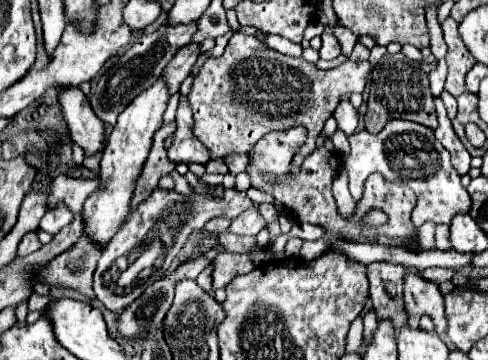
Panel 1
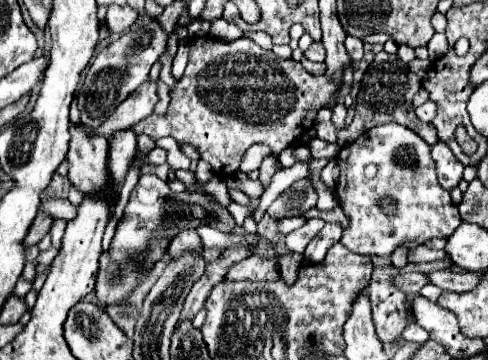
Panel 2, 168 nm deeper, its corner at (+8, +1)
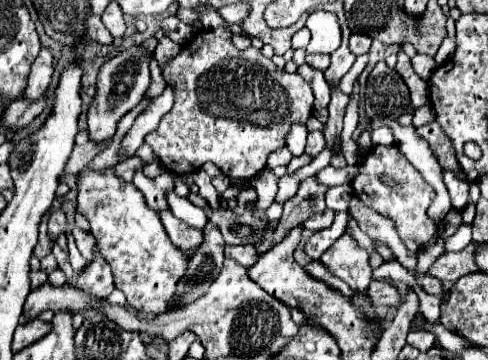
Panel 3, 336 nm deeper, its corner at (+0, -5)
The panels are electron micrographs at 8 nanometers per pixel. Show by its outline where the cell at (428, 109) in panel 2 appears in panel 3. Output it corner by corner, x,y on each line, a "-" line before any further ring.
426,104
414,112
414,126
424,126
430,122
434,122
434,110
430,104

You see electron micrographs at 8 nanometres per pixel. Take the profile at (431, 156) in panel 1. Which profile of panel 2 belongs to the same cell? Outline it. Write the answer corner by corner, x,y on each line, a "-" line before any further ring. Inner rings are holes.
400,124
374,126
348,144
348,160
342,164
336,182
336,196
350,218
350,226
344,230
340,242
356,254
388,256
406,240
424,244
432,238
448,238
462,222
450,194
436,180
430,146
-
384,200
396,206
392,216
384,212

